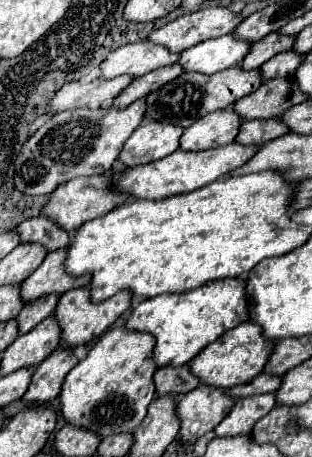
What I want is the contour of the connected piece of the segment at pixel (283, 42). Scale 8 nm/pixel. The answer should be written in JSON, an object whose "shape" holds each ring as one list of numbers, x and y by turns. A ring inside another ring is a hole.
{"shape":[[277,32,251,44,247,56,241,60,239,68,259,68,263,62,271,60,279,52,287,52,293,46,295,36,281,36]]}

